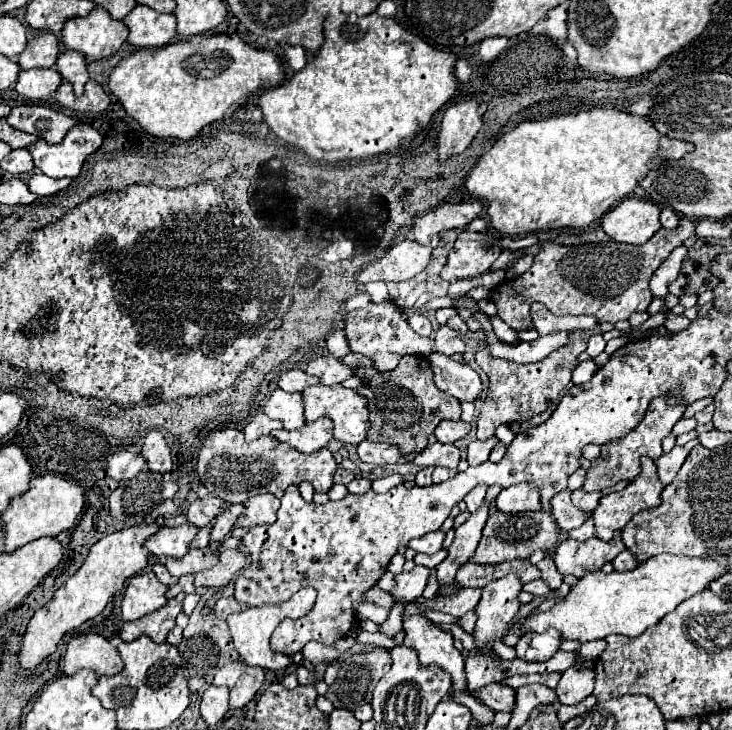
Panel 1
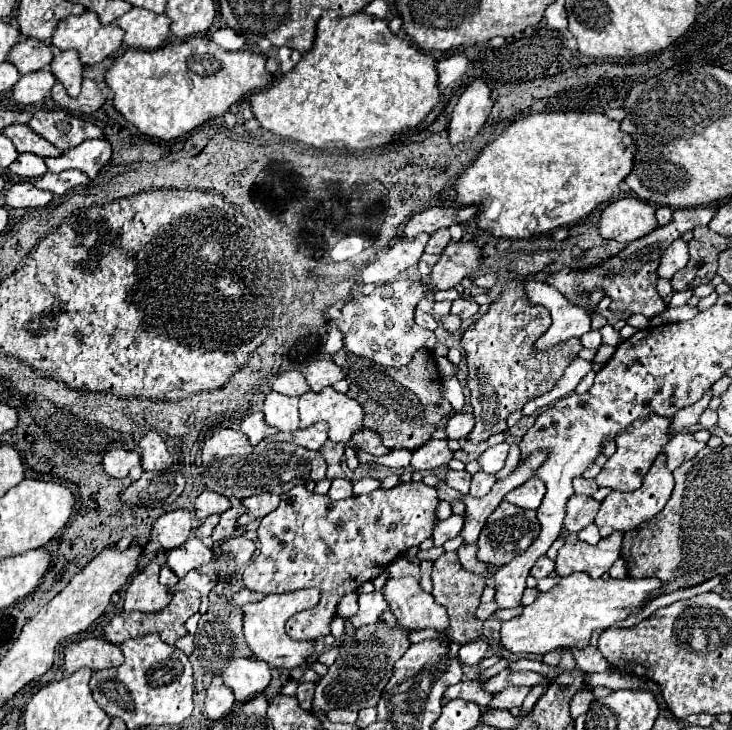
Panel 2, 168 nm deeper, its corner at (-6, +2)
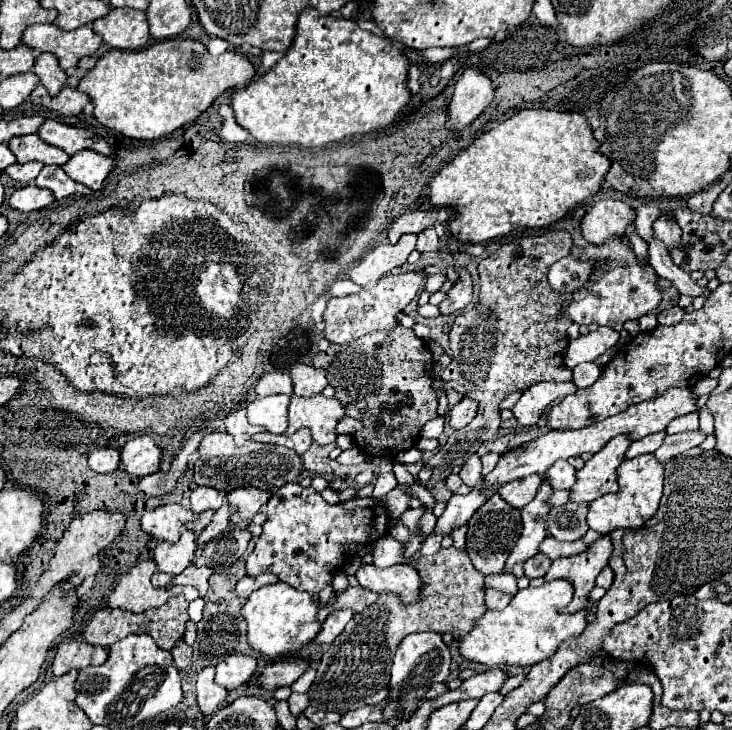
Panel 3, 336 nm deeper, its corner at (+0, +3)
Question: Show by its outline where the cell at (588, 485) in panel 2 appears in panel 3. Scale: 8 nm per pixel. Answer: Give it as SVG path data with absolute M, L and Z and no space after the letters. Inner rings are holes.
M559 460L555 462L549 470L547 470L549 480L553 482L555 490L571 490L573 484L577 482L575 478L575 468L567 462L567 460Z

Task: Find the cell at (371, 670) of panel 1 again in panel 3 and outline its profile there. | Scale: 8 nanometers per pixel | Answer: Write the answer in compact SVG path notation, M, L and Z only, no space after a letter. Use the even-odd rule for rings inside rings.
M455 546L447 548L447 550L439 550L433 556L421 556L415 564L415 570L421 576L423 582L423 600L419 604L413 606L401 606L397 602L397 598L393 598L393 594L381 594L377 598L375 604L367 606L363 612L355 614L353 622L349 622L349 626L345 626L345 630L325 648L321 660L319 660L319 668L317 668L317 676L309 688L309 698L311 698L311 706L317 710L335 710L335 712L349 712L367 704L379 704L387 698L387 690L389 690L389 670L391 670L391 660L393 654L399 646L399 642L411 634L411 632L449 632L453 634L455 640L463 638L465 634L469 634L473 630L473 626L477 624L477 620L485 614L485 576L475 570L475 566L471 564L471 558L467 556L465 550L457 550Z

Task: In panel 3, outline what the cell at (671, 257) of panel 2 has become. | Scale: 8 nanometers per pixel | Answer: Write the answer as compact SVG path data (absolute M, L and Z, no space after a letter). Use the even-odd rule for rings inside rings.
M661 212L659 220L655 220L655 224L653 224L653 236L657 240L665 242L669 252L681 244L681 228L677 226L677 222L667 220L665 212Z

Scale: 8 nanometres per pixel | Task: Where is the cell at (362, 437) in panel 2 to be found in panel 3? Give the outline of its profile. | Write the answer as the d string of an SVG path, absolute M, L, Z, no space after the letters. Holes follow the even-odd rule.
M345 416L345 418L337 424L337 432L339 432L339 434L355 434L355 432L361 430L361 428L363 428L363 424L361 424L359 420L349 418L349 416Z

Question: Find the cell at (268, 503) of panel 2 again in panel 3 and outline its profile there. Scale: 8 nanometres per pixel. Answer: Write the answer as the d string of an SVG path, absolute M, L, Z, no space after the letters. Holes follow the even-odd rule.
M237 488L237 490L229 492L227 494L227 502L235 510L235 514L231 518L233 524L249 522L261 510L261 506L267 504L269 498L271 498L271 494L263 492L259 488Z

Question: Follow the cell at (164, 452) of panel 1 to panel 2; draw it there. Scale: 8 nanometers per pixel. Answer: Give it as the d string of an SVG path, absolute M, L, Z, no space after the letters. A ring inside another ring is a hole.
M151 431L147 433L141 441L139 441L139 449L141 449L141 467L143 471L165 471L171 467L171 457L169 451L165 447L165 441L161 439L159 433Z

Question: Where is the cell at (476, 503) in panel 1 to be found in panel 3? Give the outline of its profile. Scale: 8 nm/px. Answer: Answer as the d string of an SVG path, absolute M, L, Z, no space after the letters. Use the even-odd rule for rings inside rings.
M473 454L473 456L463 464L459 476L461 476L461 480L463 480L469 488L473 488L475 484L479 484L479 482L483 480L483 474L481 474L481 460L479 460L477 454Z

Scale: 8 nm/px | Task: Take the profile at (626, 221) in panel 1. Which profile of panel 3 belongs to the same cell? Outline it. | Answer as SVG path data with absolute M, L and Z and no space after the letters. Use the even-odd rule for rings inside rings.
M599 200L581 222L583 238L589 244L605 244L609 238L621 238L635 222L635 210L621 200Z

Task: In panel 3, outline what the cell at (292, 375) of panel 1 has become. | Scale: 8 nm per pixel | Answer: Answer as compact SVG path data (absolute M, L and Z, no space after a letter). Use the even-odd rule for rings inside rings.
M273 372L265 374L257 386L255 386L257 396L271 396L271 394L287 394L293 396L293 382L287 372Z

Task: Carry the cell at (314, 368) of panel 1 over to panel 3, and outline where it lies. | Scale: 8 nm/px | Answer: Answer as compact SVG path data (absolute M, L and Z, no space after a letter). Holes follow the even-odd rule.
M295 364L289 374L295 384L297 396L313 396L313 394L323 392L323 388L327 386L325 368L315 368L309 364Z

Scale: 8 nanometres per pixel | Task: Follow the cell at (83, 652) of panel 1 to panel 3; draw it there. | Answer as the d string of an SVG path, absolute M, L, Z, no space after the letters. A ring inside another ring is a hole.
M71 640L71 642L61 642L57 646L57 654L53 660L53 674L63 676L71 668L87 668L87 666L99 666L107 660L109 652L103 646L93 646L83 640Z

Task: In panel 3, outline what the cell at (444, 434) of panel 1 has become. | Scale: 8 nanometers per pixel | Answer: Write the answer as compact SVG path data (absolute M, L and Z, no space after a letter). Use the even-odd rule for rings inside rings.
M463 398L459 404L455 404L451 408L451 412L449 412L449 426L453 430L465 428L475 418L475 412L477 412L477 402L473 402L469 398Z

